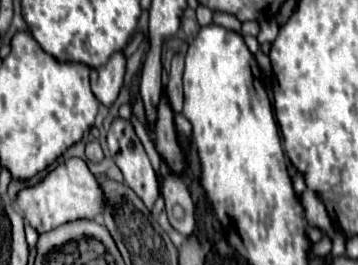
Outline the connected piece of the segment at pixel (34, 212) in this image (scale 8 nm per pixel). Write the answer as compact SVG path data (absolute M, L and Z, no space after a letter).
M69 158L67 162L51 170L41 184L33 188L25 188L17 196L17 206L21 216L39 234L49 232L73 218L95 218L103 212L103 204L105 204L103 186L95 178L95 174L87 170L87 162L81 158Z

